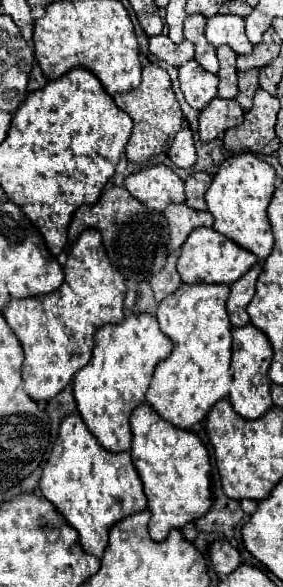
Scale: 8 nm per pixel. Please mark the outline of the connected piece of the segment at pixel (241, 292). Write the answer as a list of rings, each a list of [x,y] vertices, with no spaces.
[[[257,262],[245,276],[241,276],[237,282],[233,282],[229,300],[227,300],[227,314],[231,318],[233,326],[245,326],[249,324],[249,314],[247,314],[247,304],[251,302],[253,294],[255,294],[255,282],[257,276],[261,272],[261,262]]]

